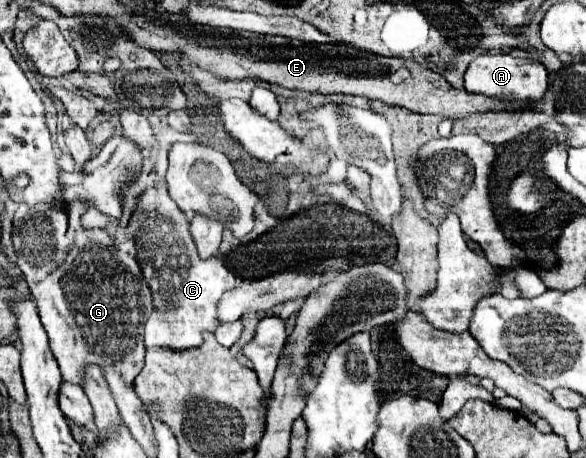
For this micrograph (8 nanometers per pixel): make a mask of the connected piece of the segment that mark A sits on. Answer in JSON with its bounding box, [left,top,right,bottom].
[465,54,547,102]

